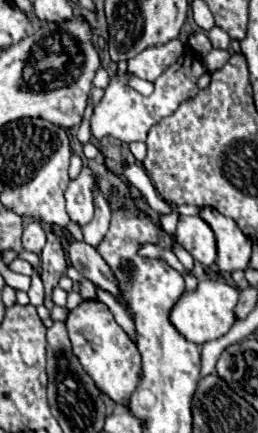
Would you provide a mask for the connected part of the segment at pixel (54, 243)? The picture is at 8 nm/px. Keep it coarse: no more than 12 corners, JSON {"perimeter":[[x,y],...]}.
{"perimeter":[[52,225],[40,253],[44,305],[54,307],[52,289],[68,267],[64,229]]}

